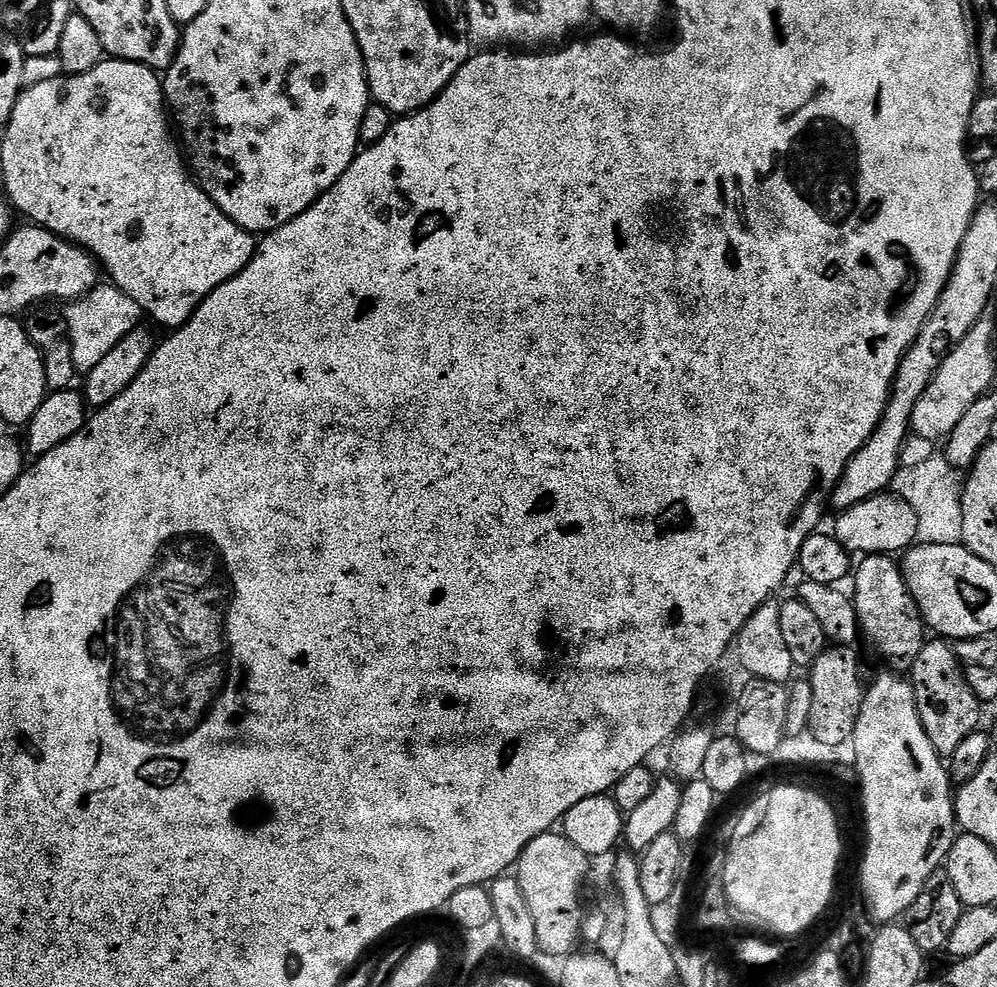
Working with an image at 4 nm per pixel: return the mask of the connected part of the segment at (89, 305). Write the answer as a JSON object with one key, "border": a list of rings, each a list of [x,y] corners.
{"border":[[[111,282],[101,283],[85,296],[71,301],[62,315],[68,327],[68,340],[72,344],[72,357],[77,373],[87,374],[126,338],[135,328],[141,327],[142,313],[138,302]]]}

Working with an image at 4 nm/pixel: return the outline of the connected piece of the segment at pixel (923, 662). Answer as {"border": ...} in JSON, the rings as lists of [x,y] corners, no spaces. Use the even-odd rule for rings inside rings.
{"border":[[[932,638],[925,643],[918,658],[910,661],[910,683],[916,689],[916,709],[926,730],[926,738],[930,738],[934,750],[942,758],[951,758],[960,743],[981,727],[980,699],[970,690],[965,665],[960,665],[952,648],[955,647],[949,641]]]}

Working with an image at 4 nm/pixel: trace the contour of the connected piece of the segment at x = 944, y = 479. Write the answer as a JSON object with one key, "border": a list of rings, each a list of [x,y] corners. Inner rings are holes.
{"border":[[[935,452],[932,458],[912,467],[901,467],[896,473],[890,485],[895,496],[904,499],[915,509],[918,518],[917,541],[921,544],[930,545],[958,545],[963,543],[962,534],[962,504],[961,494],[963,492],[962,478],[959,471],[951,465],[946,455]]]}

